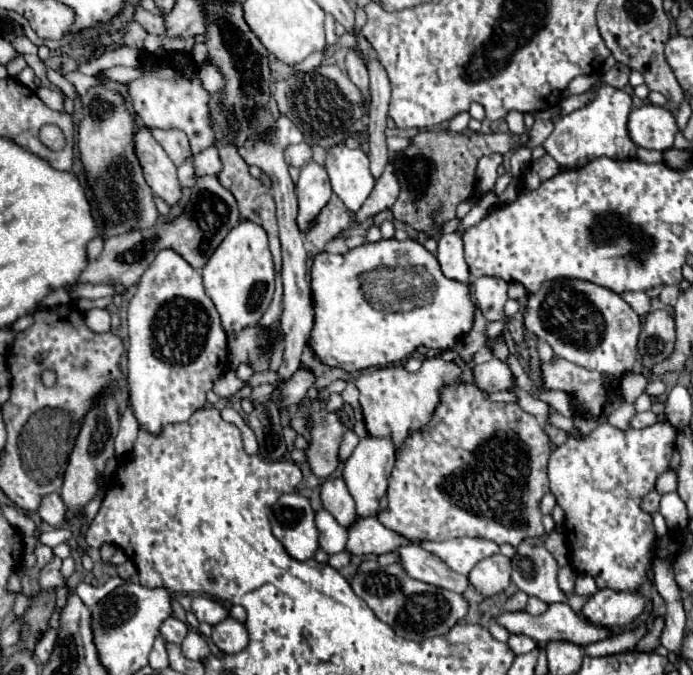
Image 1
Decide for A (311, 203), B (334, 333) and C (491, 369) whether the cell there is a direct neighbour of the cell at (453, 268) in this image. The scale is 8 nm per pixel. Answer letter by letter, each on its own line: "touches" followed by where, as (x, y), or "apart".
A: apart
B: touches (447, 276)
C: apart

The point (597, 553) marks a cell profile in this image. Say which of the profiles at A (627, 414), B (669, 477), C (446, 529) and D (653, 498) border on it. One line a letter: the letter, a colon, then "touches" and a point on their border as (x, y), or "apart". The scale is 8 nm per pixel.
A: touches (616, 427)
B: touches (659, 477)
C: touches (547, 472)
D: touches (642, 499)

